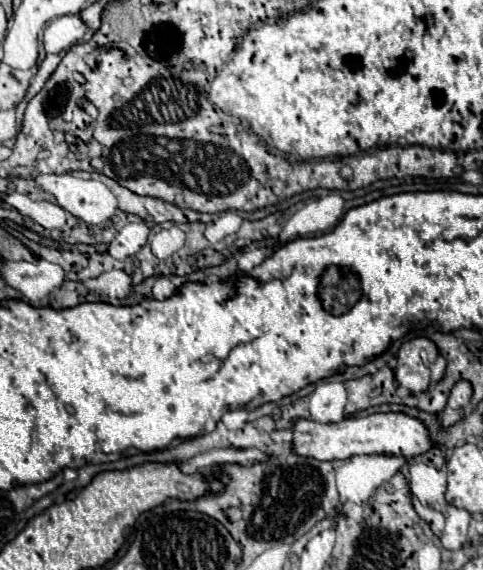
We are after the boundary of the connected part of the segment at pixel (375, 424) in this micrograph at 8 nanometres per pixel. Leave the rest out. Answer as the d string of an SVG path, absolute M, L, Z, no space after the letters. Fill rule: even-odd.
M405 412L369 414L363 418L351 416L333 424L299 420L293 428L293 442L295 442L295 452L299 456L311 456L317 460L347 460L355 454L395 454L403 458L413 458L437 446L431 440L425 422L415 416L407 416Z

